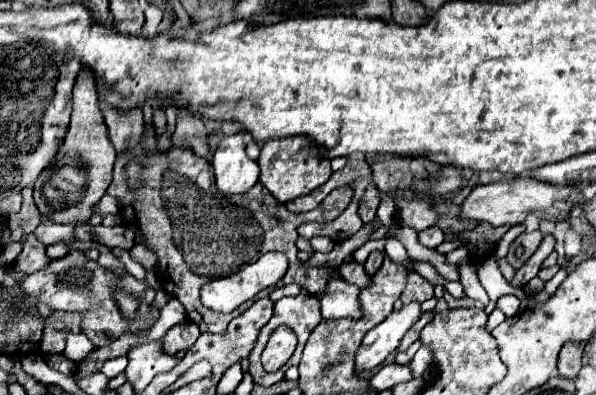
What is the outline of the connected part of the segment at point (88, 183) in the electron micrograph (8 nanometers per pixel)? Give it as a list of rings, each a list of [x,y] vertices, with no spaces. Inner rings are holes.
[[[81,69],[73,87],[71,103],[73,103],[73,113],[71,113],[71,123],[65,133],[65,139],[61,141],[51,165],[47,165],[47,169],[41,171],[39,179],[33,185],[33,191],[35,191],[33,199],[39,213],[49,215],[55,223],[73,223],[73,221],[85,223],[89,219],[89,215],[93,213],[91,207],[105,195],[111,183],[113,163],[117,155],[113,149],[113,143],[109,141],[107,125],[101,115],[97,81],[91,69]],[[53,181],[61,185],[53,185]],[[59,197],[65,201],[53,201]]]

